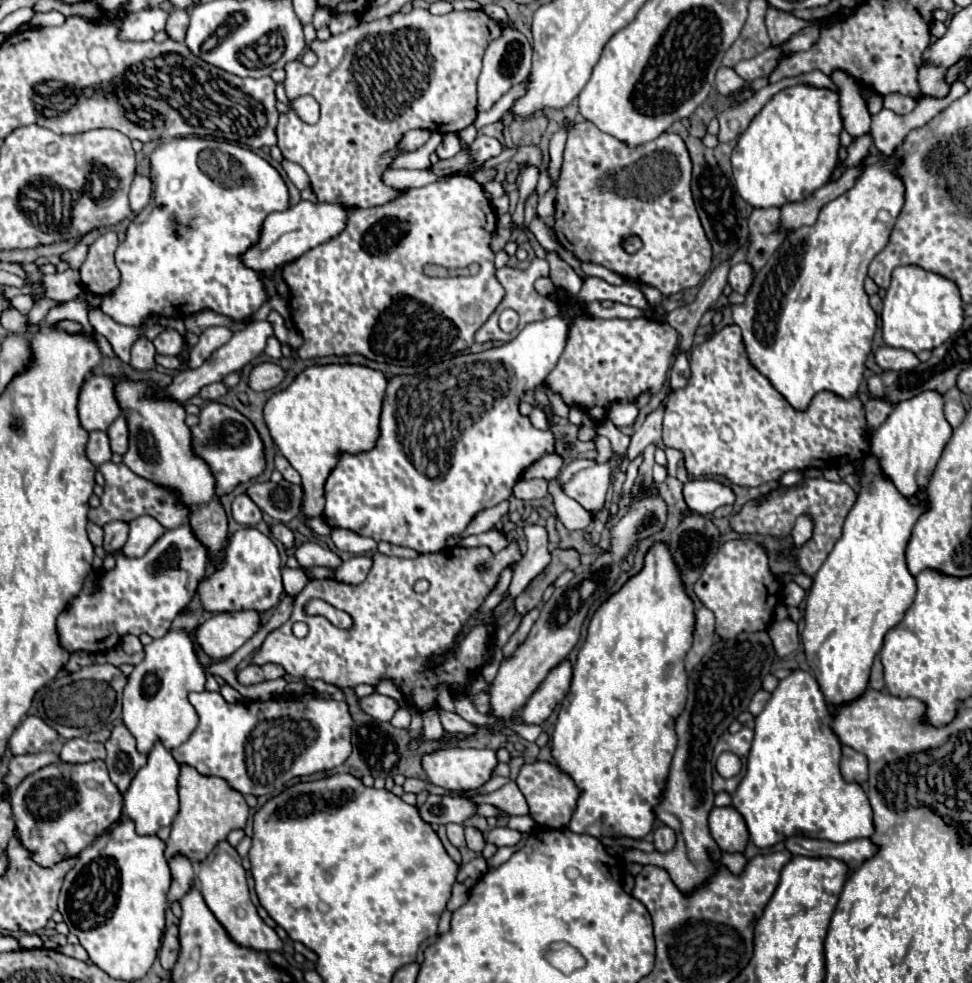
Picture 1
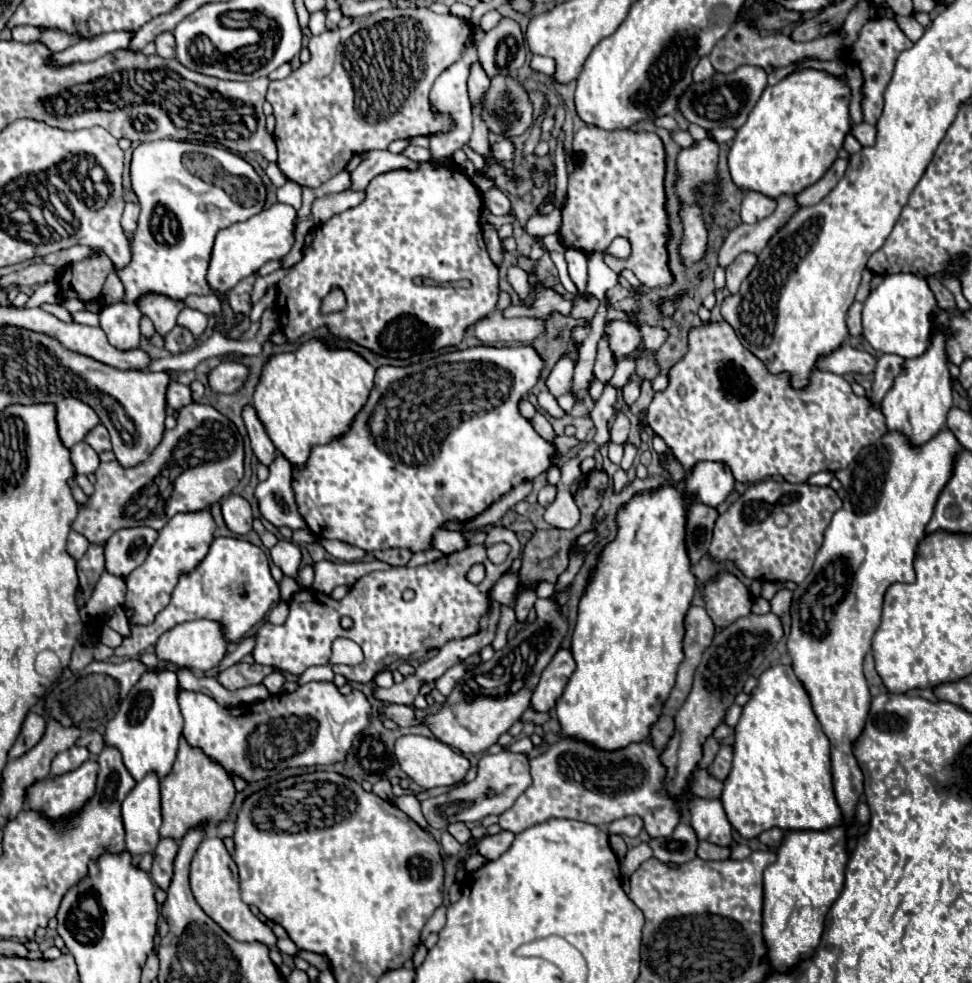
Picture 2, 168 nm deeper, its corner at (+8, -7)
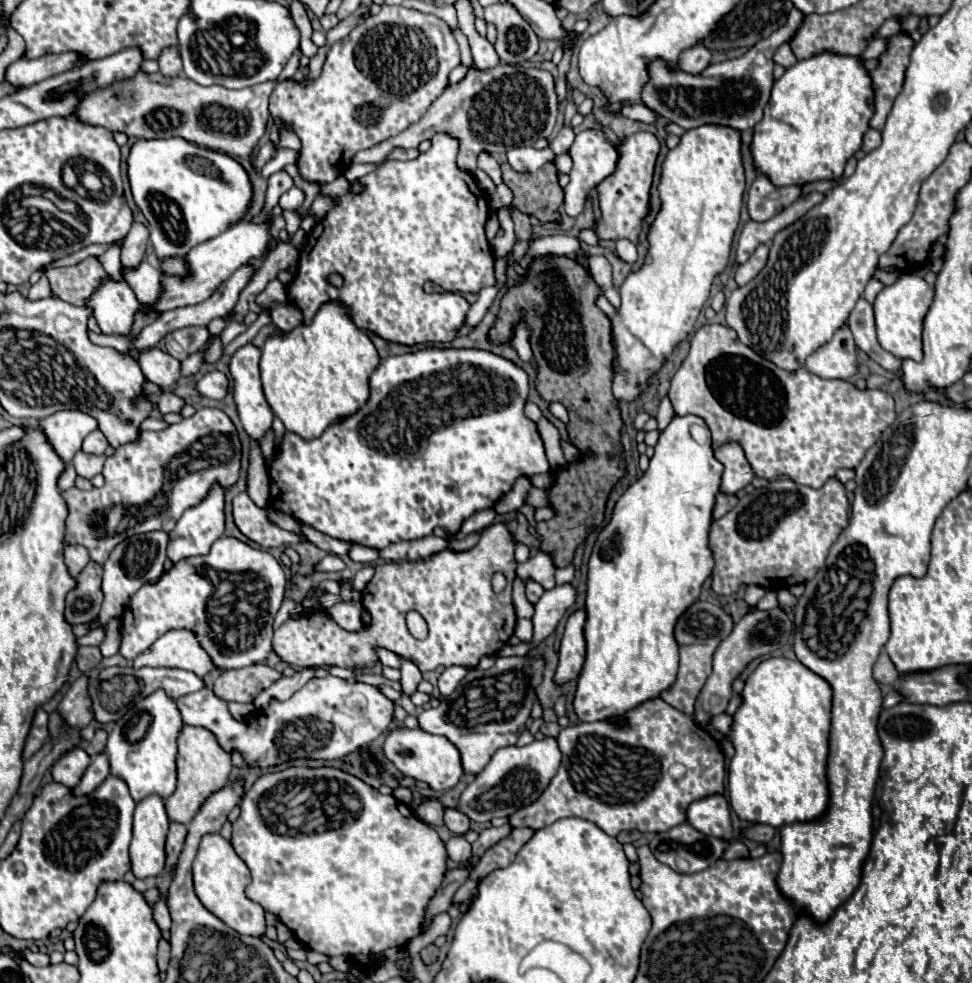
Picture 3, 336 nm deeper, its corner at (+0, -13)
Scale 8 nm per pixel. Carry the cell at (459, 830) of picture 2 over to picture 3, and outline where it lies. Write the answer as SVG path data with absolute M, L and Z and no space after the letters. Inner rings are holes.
M446 809L444 823L456 835L466 835L470 829L470 819L466 815L460 815L460 811L456 811L456 809Z

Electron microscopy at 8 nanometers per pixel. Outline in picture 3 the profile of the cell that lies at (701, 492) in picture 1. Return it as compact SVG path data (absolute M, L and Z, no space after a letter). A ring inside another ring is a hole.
M726 443L724 447L718 447L714 451L714 457L724 465L720 493L736 495L740 489L744 489L754 479L752 469L738 443Z

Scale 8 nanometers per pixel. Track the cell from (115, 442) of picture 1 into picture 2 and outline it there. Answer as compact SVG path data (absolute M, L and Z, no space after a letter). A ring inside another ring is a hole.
M96 425L96 427L84 437L84 441L86 441L96 453L102 453L102 451L112 449L110 437L108 437L108 429L106 429L104 425Z

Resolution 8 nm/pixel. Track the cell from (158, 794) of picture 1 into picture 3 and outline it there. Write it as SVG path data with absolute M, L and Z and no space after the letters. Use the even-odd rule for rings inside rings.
M160 795L144 797L134 811L134 837L130 843L132 871L138 879L158 877L164 871L164 841L170 821Z

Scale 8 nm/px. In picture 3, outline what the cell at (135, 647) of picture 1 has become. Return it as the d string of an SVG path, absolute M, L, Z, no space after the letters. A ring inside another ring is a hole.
M152 531L152 533L144 533L144 535L134 535L124 539L122 543L118 543L114 547L114 551L110 553L110 557L104 563L104 579L102 579L102 591L104 591L104 603L102 603L102 611L100 611L100 625L92 631L88 631L88 635L77 637L79 647L96 646L104 641L104 627L108 625L110 619L114 619L116 615L122 615L124 607L128 605L128 599L148 581L160 577L164 573L164 563L166 563L166 545L168 545L168 533L166 531Z

